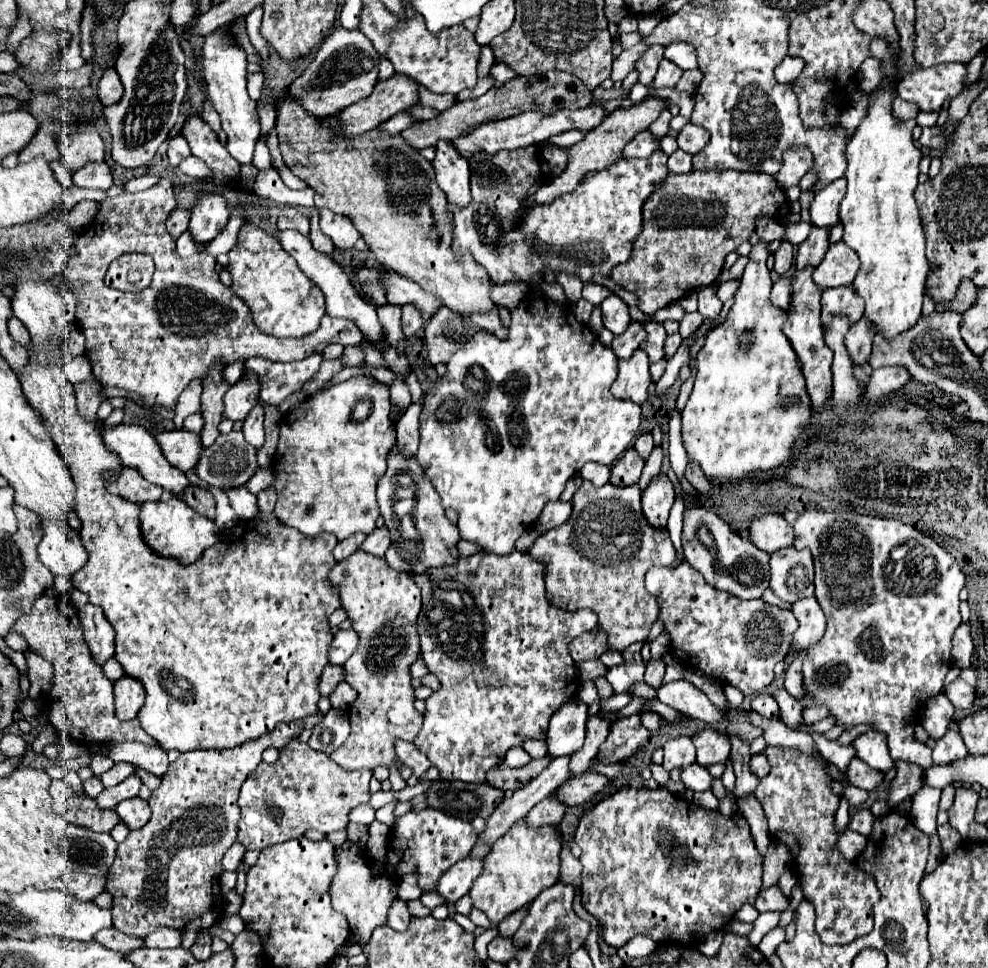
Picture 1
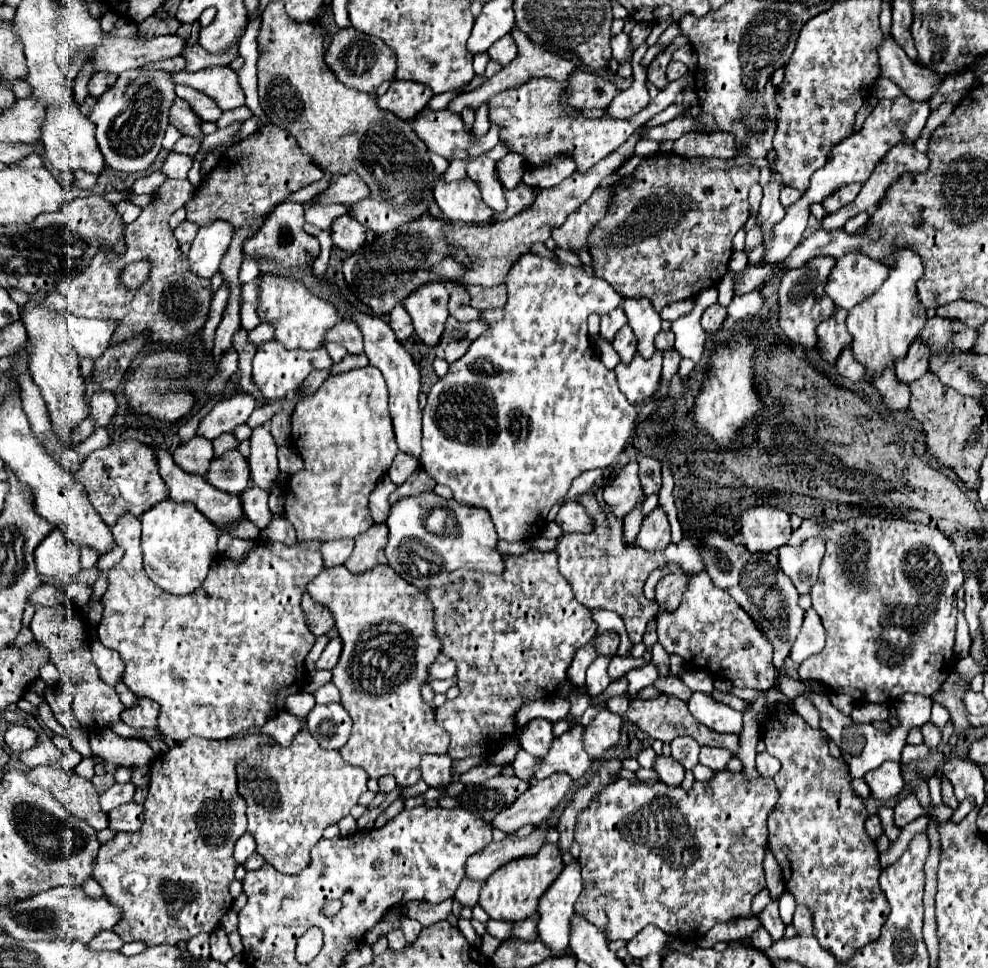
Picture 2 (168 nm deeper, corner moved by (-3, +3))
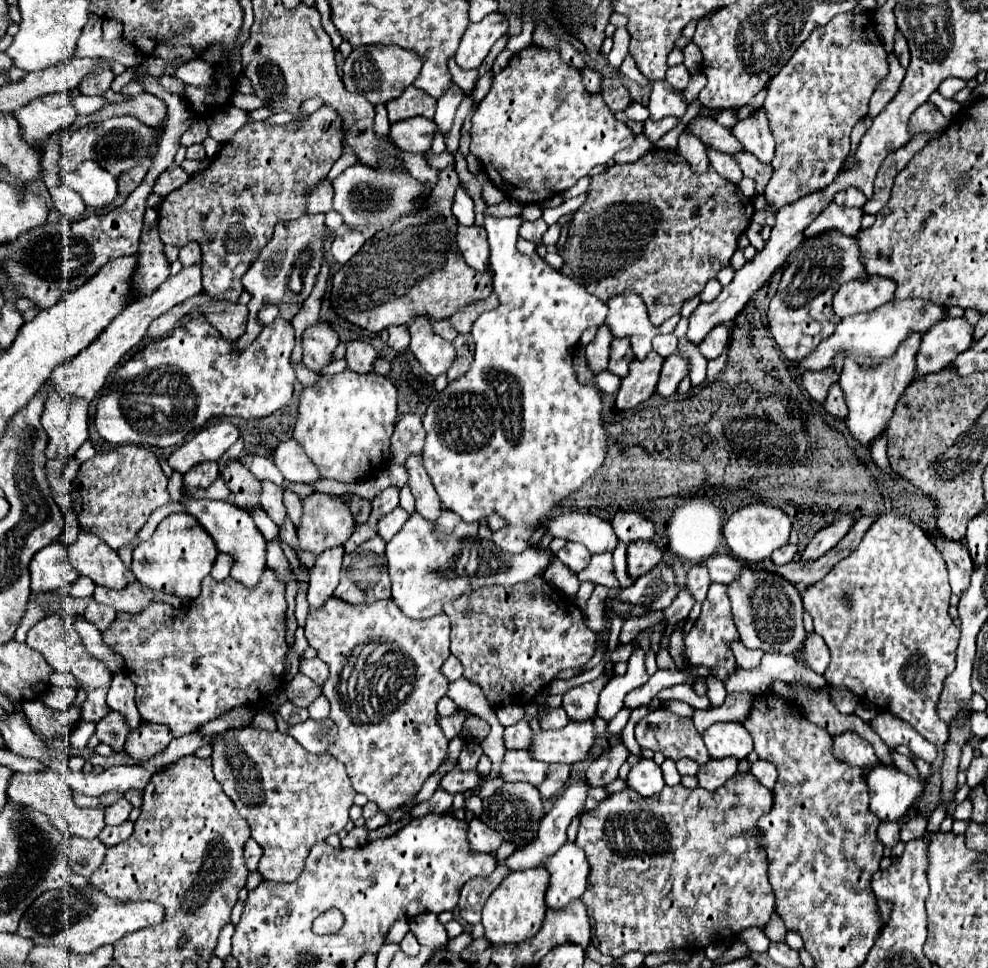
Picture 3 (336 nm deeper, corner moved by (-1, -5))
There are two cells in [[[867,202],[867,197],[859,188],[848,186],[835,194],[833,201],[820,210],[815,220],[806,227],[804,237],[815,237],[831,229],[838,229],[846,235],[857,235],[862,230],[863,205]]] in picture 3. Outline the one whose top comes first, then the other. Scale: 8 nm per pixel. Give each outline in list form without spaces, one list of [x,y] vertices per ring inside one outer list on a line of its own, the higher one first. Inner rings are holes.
[[[848,186],[845,190],[841,190],[835,194],[833,201],[837,205],[848,207],[863,207],[868,201],[867,197],[855,186]]]
[[[828,202],[820,210],[815,220],[811,221],[804,231],[804,237],[815,237],[826,230],[838,229],[846,235],[857,235],[861,230],[863,207],[848,207]]]

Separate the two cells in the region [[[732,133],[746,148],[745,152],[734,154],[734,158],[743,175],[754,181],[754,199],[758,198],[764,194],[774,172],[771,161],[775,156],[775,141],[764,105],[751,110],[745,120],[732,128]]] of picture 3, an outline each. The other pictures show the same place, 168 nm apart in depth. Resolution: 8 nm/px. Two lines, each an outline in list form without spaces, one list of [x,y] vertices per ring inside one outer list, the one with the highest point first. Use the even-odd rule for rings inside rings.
[[[764,105],[751,110],[745,120],[732,128],[732,133],[746,151],[754,154],[764,165],[771,165],[775,156],[775,141]]]
[[[748,151],[734,154],[734,158],[738,161],[743,175],[752,178],[754,181],[754,199],[761,196],[761,194],[763,195],[767,183],[769,183],[769,180],[773,176],[774,171],[772,165],[764,165],[754,154]]]

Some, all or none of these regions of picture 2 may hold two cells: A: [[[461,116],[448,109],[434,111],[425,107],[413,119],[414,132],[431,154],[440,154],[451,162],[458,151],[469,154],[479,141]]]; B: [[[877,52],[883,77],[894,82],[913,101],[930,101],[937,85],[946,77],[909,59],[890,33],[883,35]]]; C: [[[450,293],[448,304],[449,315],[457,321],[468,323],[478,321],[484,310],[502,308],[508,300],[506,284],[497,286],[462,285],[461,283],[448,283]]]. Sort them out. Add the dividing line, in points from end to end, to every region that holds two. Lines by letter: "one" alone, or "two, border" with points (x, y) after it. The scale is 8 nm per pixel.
A: one
B: one
C: two, border (467, 287), (469, 303), (483, 310)

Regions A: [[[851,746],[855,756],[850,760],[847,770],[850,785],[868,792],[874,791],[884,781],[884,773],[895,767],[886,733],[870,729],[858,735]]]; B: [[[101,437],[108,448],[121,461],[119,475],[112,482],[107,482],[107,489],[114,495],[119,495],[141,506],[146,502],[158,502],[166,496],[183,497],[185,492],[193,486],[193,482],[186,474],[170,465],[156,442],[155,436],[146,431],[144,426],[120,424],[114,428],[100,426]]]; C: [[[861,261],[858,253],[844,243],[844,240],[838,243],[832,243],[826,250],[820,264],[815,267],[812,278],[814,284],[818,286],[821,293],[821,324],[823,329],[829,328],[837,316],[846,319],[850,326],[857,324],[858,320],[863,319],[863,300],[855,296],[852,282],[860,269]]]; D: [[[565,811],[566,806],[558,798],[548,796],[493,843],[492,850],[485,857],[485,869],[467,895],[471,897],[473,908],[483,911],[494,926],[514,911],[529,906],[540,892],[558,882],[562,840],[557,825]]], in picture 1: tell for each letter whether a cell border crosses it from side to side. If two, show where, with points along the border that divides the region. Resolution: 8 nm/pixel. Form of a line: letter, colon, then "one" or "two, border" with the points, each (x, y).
A: two, border (854, 756), (863, 760), (872, 768), (881, 769), (884, 772)
B: two, border (121, 466), (129, 465), (135, 468), (147, 480), (160, 487), (164, 495)
C: two, border (851, 286), (829, 287), (822, 290)
D: two, border (525, 818), (524, 820), (529, 826), (556, 826)

